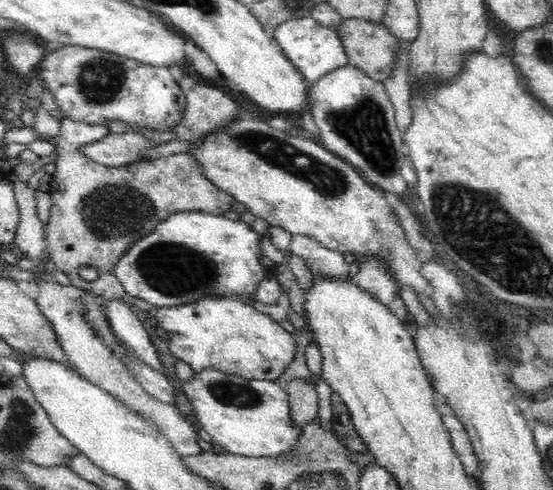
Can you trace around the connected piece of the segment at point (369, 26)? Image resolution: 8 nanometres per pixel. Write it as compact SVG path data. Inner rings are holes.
M347 18L341 22L336 32L343 42L348 65L361 69L376 82L383 83L391 78L392 63L399 58L401 49L399 49L399 40L384 25L361 18Z

